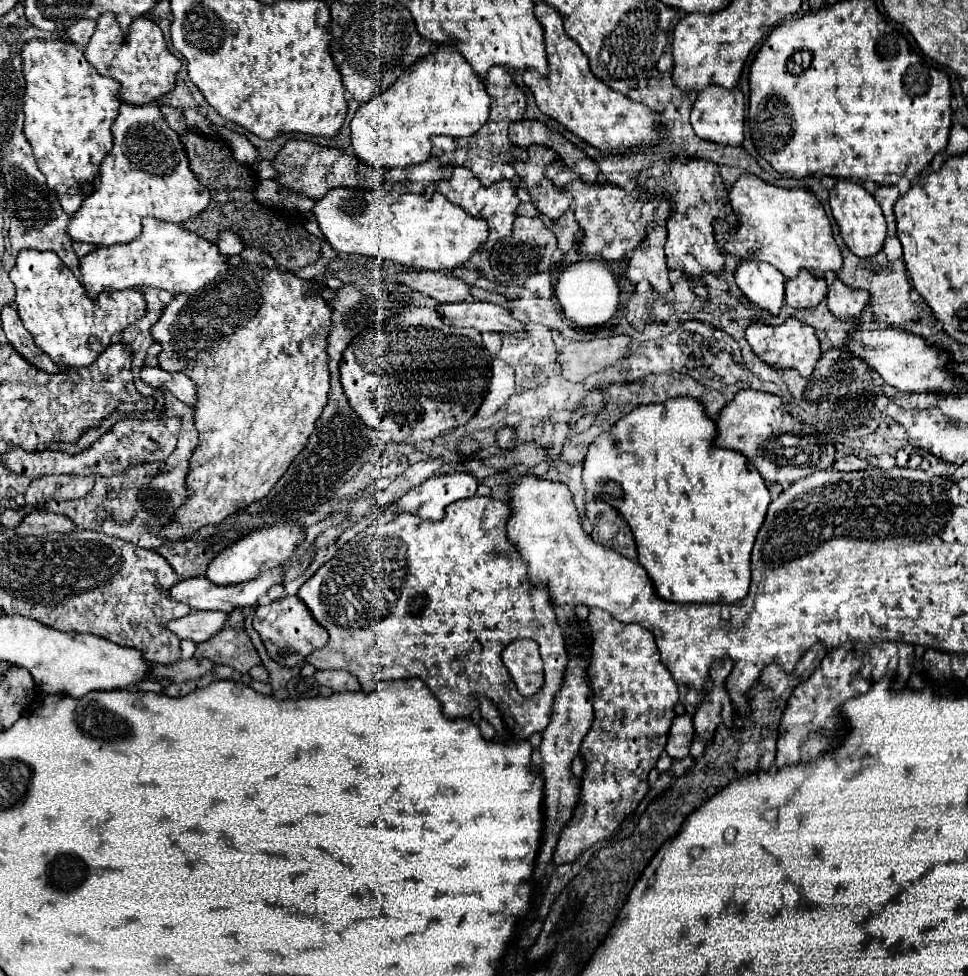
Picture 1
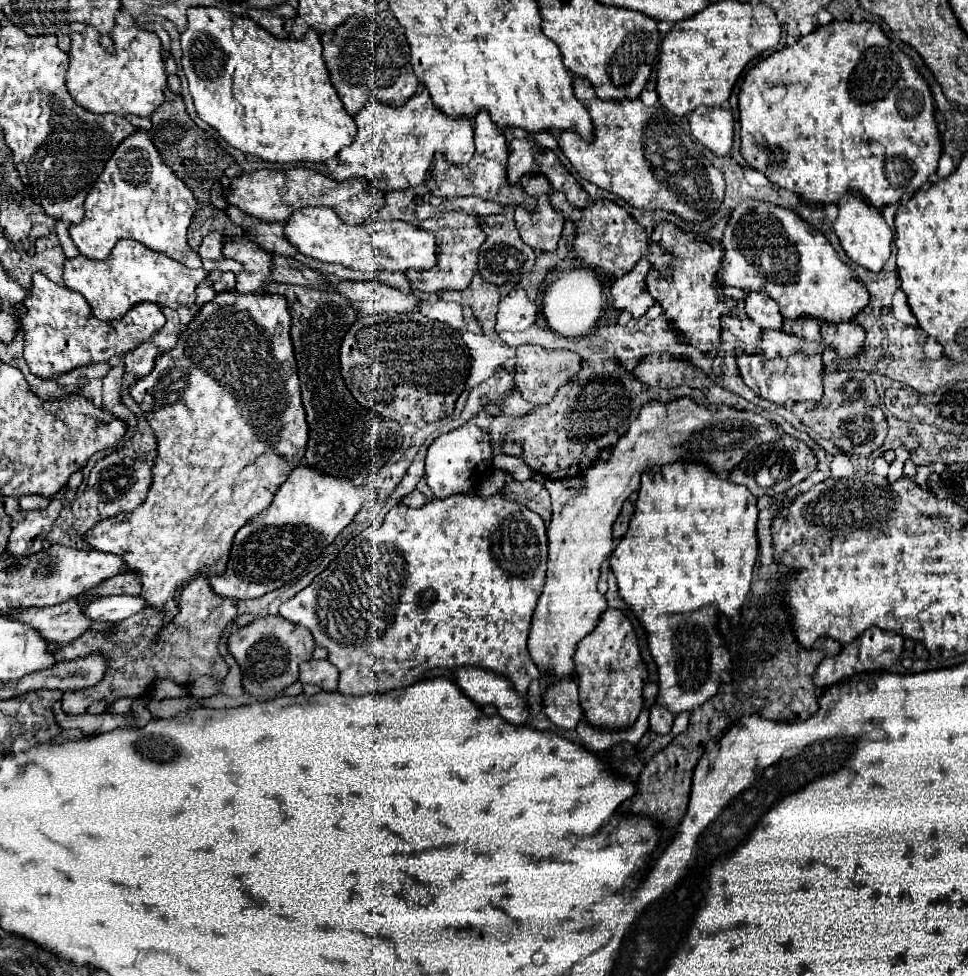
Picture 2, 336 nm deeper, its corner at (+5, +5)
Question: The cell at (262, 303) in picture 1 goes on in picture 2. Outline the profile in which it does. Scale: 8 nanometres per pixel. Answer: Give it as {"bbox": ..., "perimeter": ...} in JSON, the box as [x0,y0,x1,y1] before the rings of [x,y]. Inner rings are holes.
{"bbox":[85,292,307,620],"perimeter":[[[217,292],[211,302],[197,310],[179,334],[175,348],[159,354],[151,374],[131,386],[131,396],[139,402],[157,436],[159,454],[153,466],[153,484],[139,508],[101,520],[85,534],[85,540],[95,550],[121,556],[125,566],[137,570],[143,582],[141,596],[149,606],[163,610],[167,620],[177,614],[175,600],[180,600],[181,588],[195,574],[225,570],[235,532],[271,504],[277,488],[305,456],[307,422],[289,332],[291,316],[283,296]],[[263,420],[273,422],[277,430],[265,430]]]}

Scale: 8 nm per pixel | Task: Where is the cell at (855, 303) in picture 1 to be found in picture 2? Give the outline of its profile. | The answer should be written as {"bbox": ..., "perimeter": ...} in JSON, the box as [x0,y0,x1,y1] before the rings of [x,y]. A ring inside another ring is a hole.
{"bbox":[821,322,865,358],"perimeter":[[[857,322],[851,324],[821,324],[821,338],[837,352],[839,358],[851,358],[863,348],[865,332]]]}

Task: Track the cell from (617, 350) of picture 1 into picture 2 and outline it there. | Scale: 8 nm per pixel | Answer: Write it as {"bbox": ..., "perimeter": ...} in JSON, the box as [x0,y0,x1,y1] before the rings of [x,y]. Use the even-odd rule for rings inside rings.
{"bbox":[515,344,581,404],"perimeter":[[[525,344],[517,348],[517,364],[515,364],[515,384],[521,396],[531,404],[547,404],[551,396],[567,384],[581,368],[581,356],[571,350],[547,350],[543,346]]]}

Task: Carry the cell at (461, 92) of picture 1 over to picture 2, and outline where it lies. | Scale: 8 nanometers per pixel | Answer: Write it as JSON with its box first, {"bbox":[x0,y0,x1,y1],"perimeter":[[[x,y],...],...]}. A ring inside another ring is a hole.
{"bbox":[333,88,475,192],"perimeter":[[[427,88],[413,94],[397,108],[379,100],[369,100],[353,116],[353,120],[359,132],[355,140],[337,154],[339,164],[333,172],[333,178],[347,180],[363,176],[369,180],[379,180],[371,184],[377,192],[393,192],[421,184],[435,152],[441,152],[451,164],[467,164],[475,154],[473,120],[467,120],[467,116],[443,116],[443,112],[435,108]]]}

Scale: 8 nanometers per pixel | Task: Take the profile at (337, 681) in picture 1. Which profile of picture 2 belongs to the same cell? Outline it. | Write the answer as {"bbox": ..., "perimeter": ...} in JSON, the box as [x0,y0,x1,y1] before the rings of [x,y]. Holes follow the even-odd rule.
{"bbox":[301,660,339,692],"perimeter":[[[307,660],[301,664],[301,678],[303,684],[317,684],[327,692],[337,690],[339,670],[327,660]]]}

